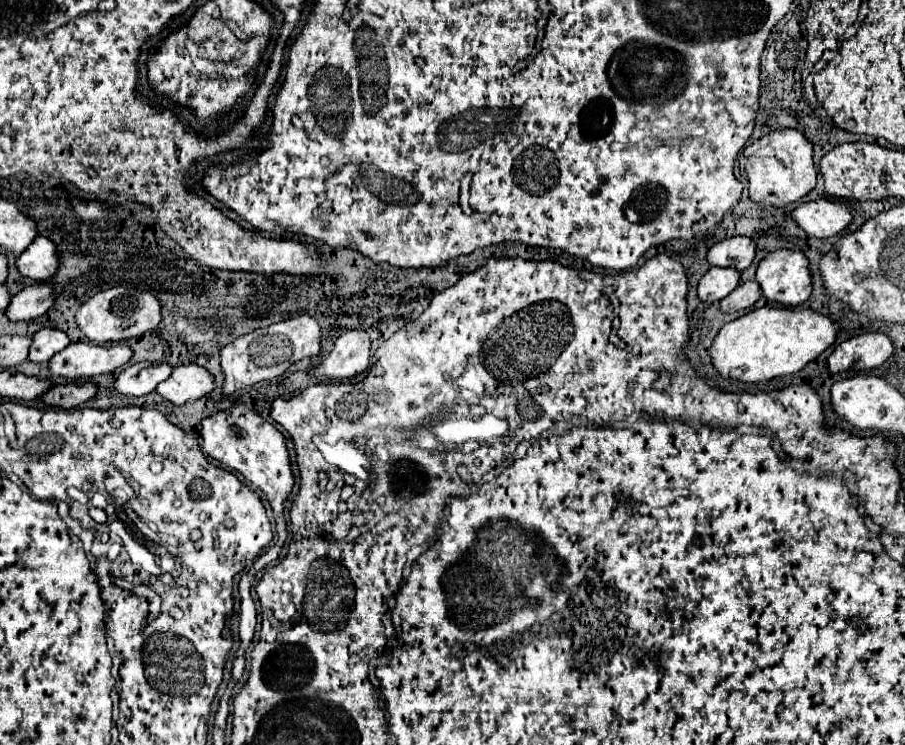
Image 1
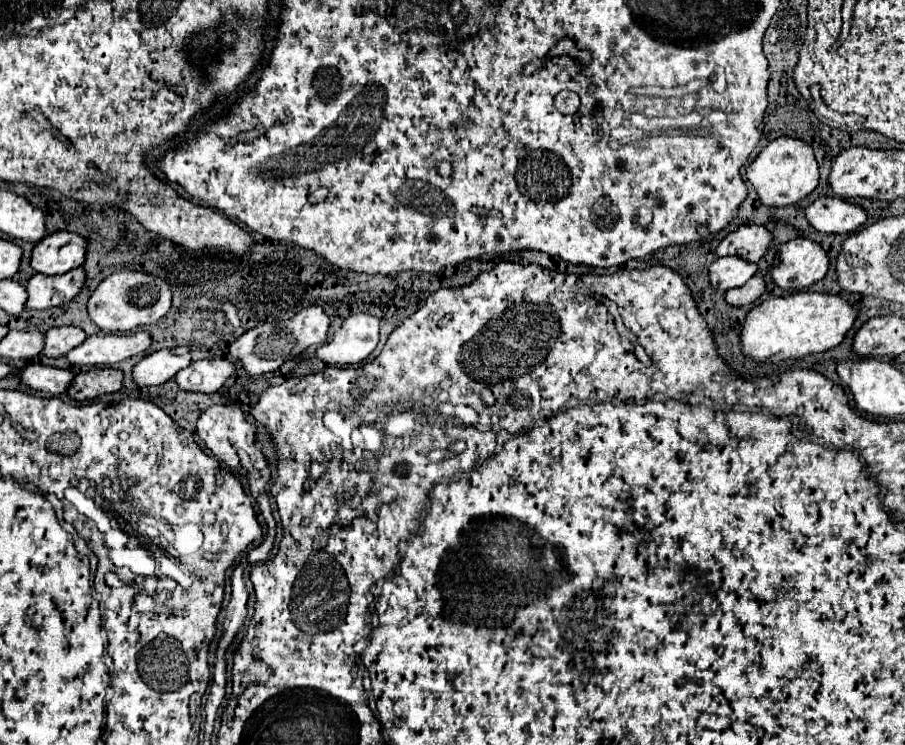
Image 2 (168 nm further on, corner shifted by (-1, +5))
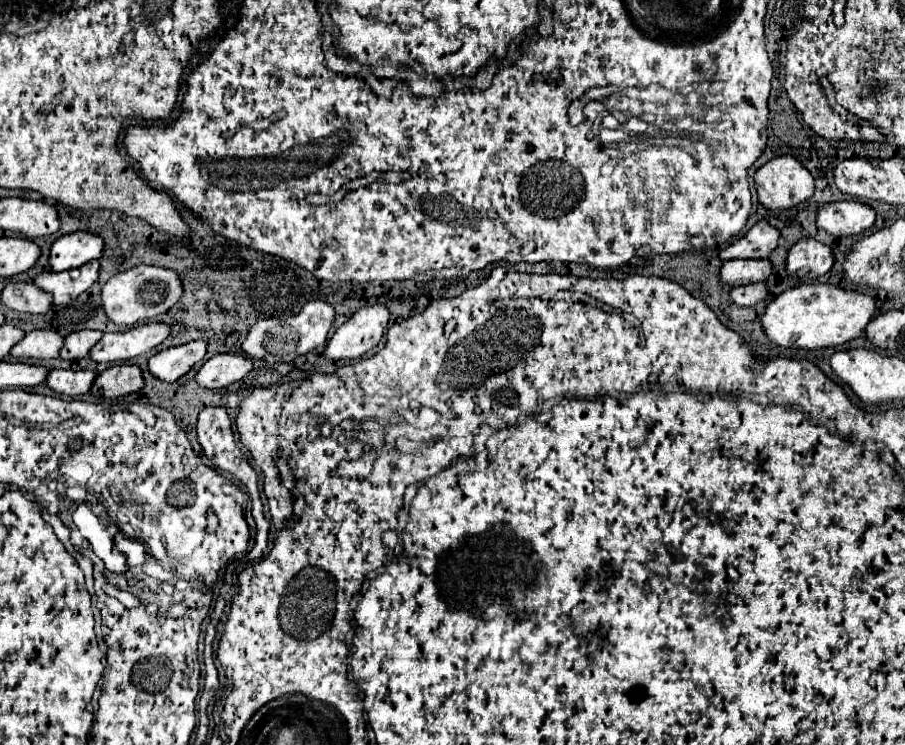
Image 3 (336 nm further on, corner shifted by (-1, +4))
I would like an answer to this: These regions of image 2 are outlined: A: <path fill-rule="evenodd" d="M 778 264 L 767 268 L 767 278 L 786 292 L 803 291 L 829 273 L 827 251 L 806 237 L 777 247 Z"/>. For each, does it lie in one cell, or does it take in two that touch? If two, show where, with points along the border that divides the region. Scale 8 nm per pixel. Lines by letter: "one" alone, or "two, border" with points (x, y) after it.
A: one

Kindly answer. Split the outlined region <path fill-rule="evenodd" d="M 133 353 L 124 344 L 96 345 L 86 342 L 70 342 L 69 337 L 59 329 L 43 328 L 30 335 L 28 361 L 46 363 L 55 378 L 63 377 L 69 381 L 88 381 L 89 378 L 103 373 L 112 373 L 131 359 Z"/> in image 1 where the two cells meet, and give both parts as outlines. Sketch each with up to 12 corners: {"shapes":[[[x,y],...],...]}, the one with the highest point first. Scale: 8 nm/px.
{"shapes":[[[59,329],[30,335],[28,361],[46,363],[68,347]],[[70,342],[48,366],[55,378],[88,381],[131,359],[124,344]]]}

